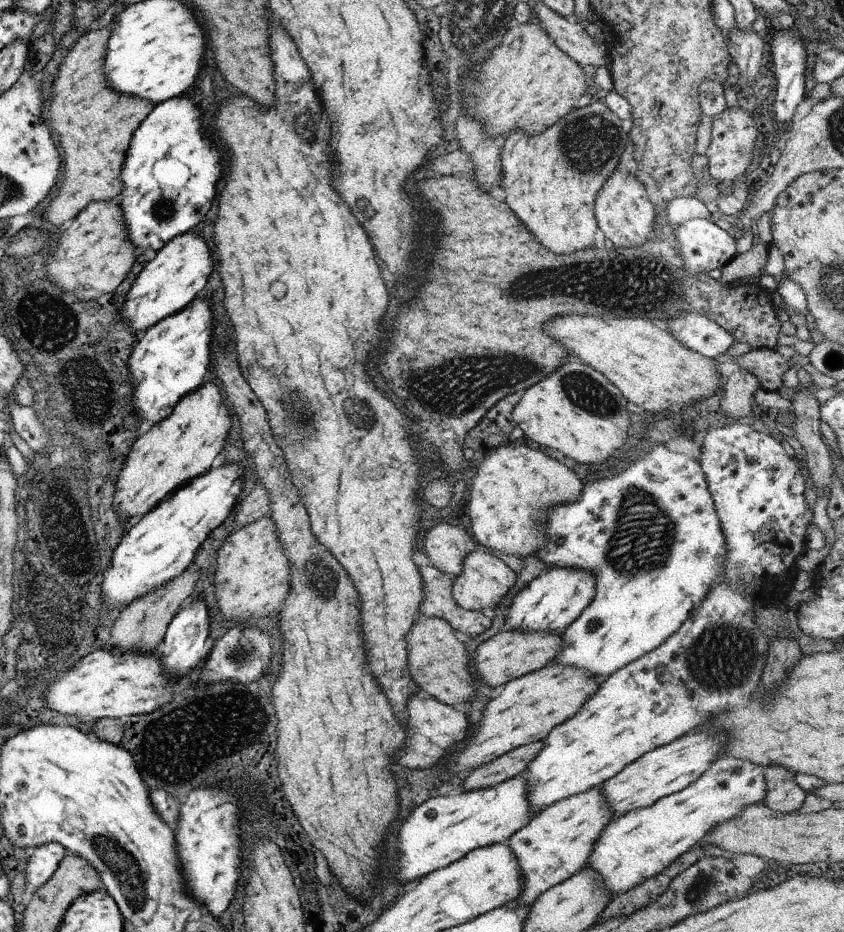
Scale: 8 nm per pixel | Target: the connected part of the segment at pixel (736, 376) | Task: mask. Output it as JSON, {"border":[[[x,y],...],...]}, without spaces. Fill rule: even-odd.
{"border":[[[745,369],[733,373],[724,384],[725,395],[721,401],[719,415],[736,422],[754,415],[754,392],[760,388],[758,378]]]}

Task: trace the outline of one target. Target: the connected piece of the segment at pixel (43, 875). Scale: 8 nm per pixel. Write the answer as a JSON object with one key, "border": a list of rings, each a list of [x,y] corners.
{"border":[[[47,842],[36,847],[26,867],[27,896],[40,888],[58,868],[59,862],[68,854],[65,846],[57,842]]]}

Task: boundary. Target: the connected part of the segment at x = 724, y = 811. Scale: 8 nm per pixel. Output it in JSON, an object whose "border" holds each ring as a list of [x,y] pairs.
{"border":[[[722,756],[684,790],[608,822],[592,846],[592,854],[588,856],[585,867],[596,872],[602,884],[600,888],[604,888],[611,899],[656,876],[681,854],[698,845],[719,824],[737,817],[749,806],[762,803],[767,793],[764,770],[749,760]]]}

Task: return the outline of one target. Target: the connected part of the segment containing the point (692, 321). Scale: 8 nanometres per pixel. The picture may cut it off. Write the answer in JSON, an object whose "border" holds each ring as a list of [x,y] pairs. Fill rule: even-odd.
{"border":[[[682,310],[680,316],[668,320],[667,328],[680,344],[706,358],[724,355],[735,340],[732,334],[700,312]]]}

